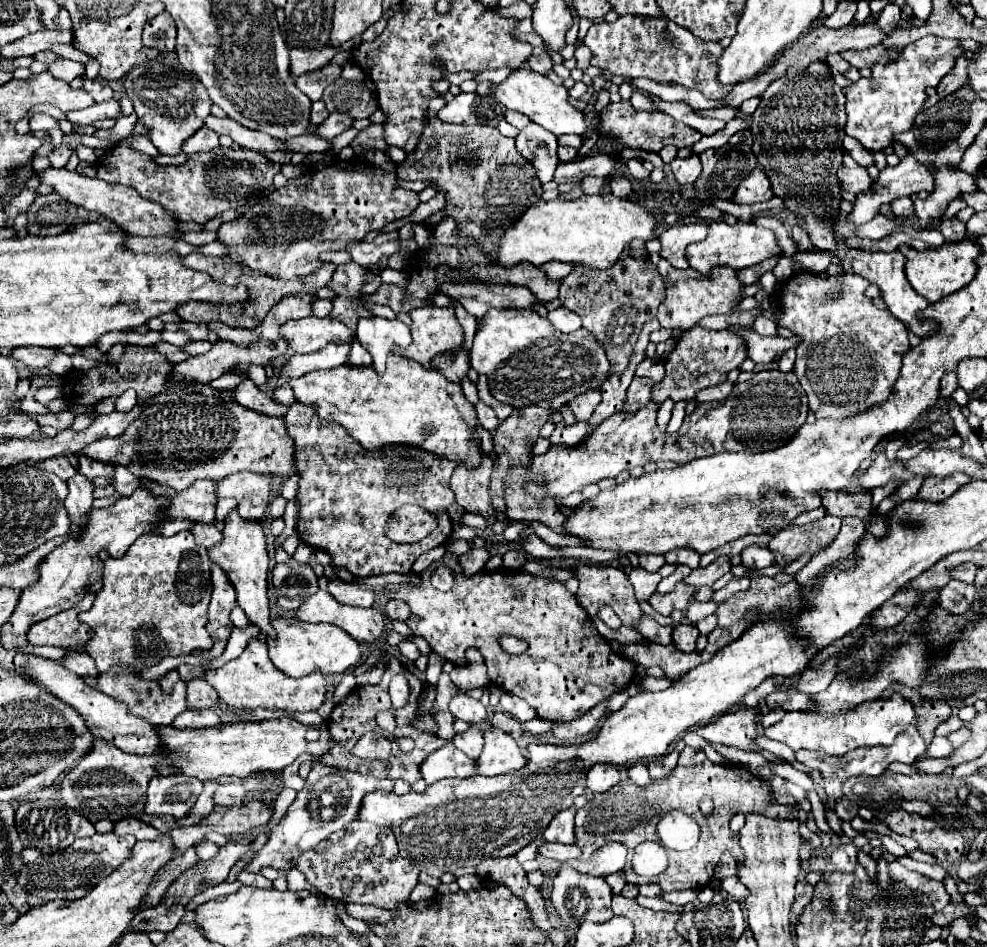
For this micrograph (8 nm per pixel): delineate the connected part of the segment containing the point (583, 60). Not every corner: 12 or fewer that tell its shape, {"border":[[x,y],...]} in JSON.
{"border":[[578,47],[574,57],[578,69],[586,71],[592,59],[588,47]]}

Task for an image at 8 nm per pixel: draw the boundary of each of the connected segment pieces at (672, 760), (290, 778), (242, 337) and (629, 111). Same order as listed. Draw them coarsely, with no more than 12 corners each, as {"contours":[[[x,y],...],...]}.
{"contours":[[[678,751],[648,763],[652,781],[668,777],[676,767]],[[302,754],[282,771],[283,787],[296,791],[303,789],[305,780],[298,770],[303,762],[310,759]],[[210,323],[218,339],[250,345],[258,341],[252,329],[234,329],[224,323]],[[608,103],[600,129],[636,151],[690,147],[696,129],[666,113]]]}

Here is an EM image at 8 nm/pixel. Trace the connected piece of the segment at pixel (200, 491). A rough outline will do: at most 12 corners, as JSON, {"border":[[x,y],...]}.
{"border":[[196,481],[190,489],[150,483],[170,495],[170,519],[210,523],[216,515],[218,481]]}

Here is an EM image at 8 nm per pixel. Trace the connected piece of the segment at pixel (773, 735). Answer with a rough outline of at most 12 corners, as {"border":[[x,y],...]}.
{"border":[[898,693],[838,717],[788,711],[764,729],[790,749],[890,745],[914,707]]}

